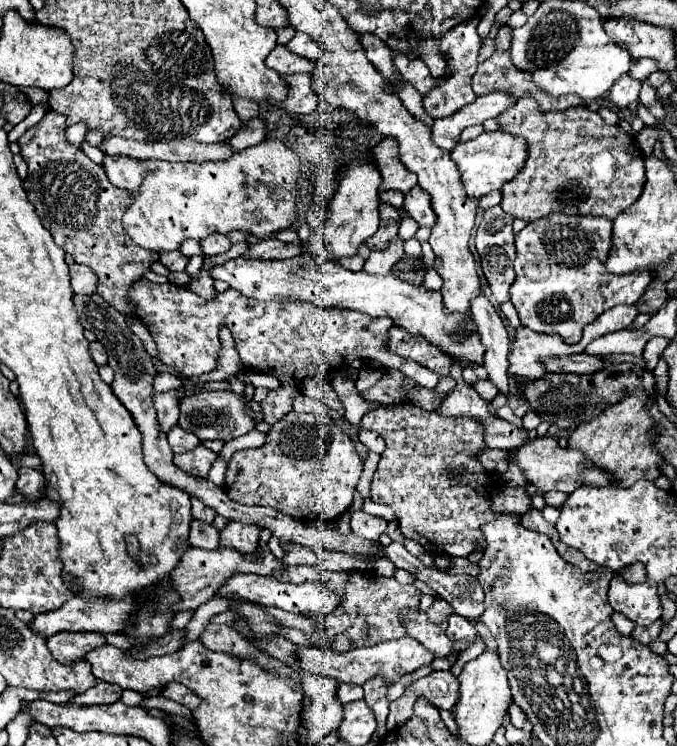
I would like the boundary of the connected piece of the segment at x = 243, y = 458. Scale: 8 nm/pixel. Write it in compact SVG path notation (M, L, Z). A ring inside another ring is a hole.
M289 412L281 422L273 424L267 434L267 442L255 450L239 450L231 456L227 468L225 492L239 504L259 504L281 510L297 520L331 522L345 514L353 502L353 492L363 472L363 460L359 458L353 442L341 432L341 428L325 414L297 414Z

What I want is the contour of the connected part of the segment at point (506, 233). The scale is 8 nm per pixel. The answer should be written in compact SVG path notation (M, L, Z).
M495 206L495 208L485 210L485 214L481 218L481 224L477 228L477 236L475 236L475 246L477 246L477 252L481 256L483 274L489 282L491 294L495 296L495 300L499 304L509 300L509 286L515 282L513 262L515 262L517 254L515 254L515 236L513 236L511 224L513 224L513 218L509 218L509 214L505 214L501 210L501 206Z

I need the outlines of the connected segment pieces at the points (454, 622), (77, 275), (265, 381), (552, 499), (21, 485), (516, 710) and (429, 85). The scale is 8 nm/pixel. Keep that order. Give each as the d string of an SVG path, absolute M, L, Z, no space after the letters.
M451 614L449 628L445 630L445 634L449 634L449 638L455 638L455 642L461 642L461 652L467 650L477 640L475 626L457 614Z
M73 264L71 270L71 286L75 294L93 294L97 290L97 274L89 266Z
M244 371L237 374L237 378L244 384L251 384L255 388L265 387L269 390L276 390L280 386L279 380L271 375L258 373L255 371Z
M551 491L543 494L547 505L561 508L565 503L568 495L558 491Z
M19 468L17 492L21 492L27 502L41 500L41 488L43 486L45 486L45 476L43 474L39 474L33 468Z
M511 704L509 706L509 720L515 728L521 728L521 730L531 730L531 722L527 720L525 712L517 706L517 704Z
M393 52L393 54L395 54L395 66L397 66L399 74L403 76L403 80L413 84L421 96L425 96L427 92L431 92L433 88L439 86L439 80L433 80L427 66L419 58L407 58L401 52Z

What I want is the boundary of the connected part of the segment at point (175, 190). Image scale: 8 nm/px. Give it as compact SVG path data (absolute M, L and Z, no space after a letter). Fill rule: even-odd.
M263 140L257 146L245 148L223 162L163 162L163 160L133 160L125 156L105 156L103 168L115 188L125 188L135 194L135 204L127 208L123 226L127 234L141 246L153 252L179 250L187 238L203 240L213 232L227 234L231 230L247 230L255 238L267 238L295 220L295 196L299 180L299 156L281 140Z

